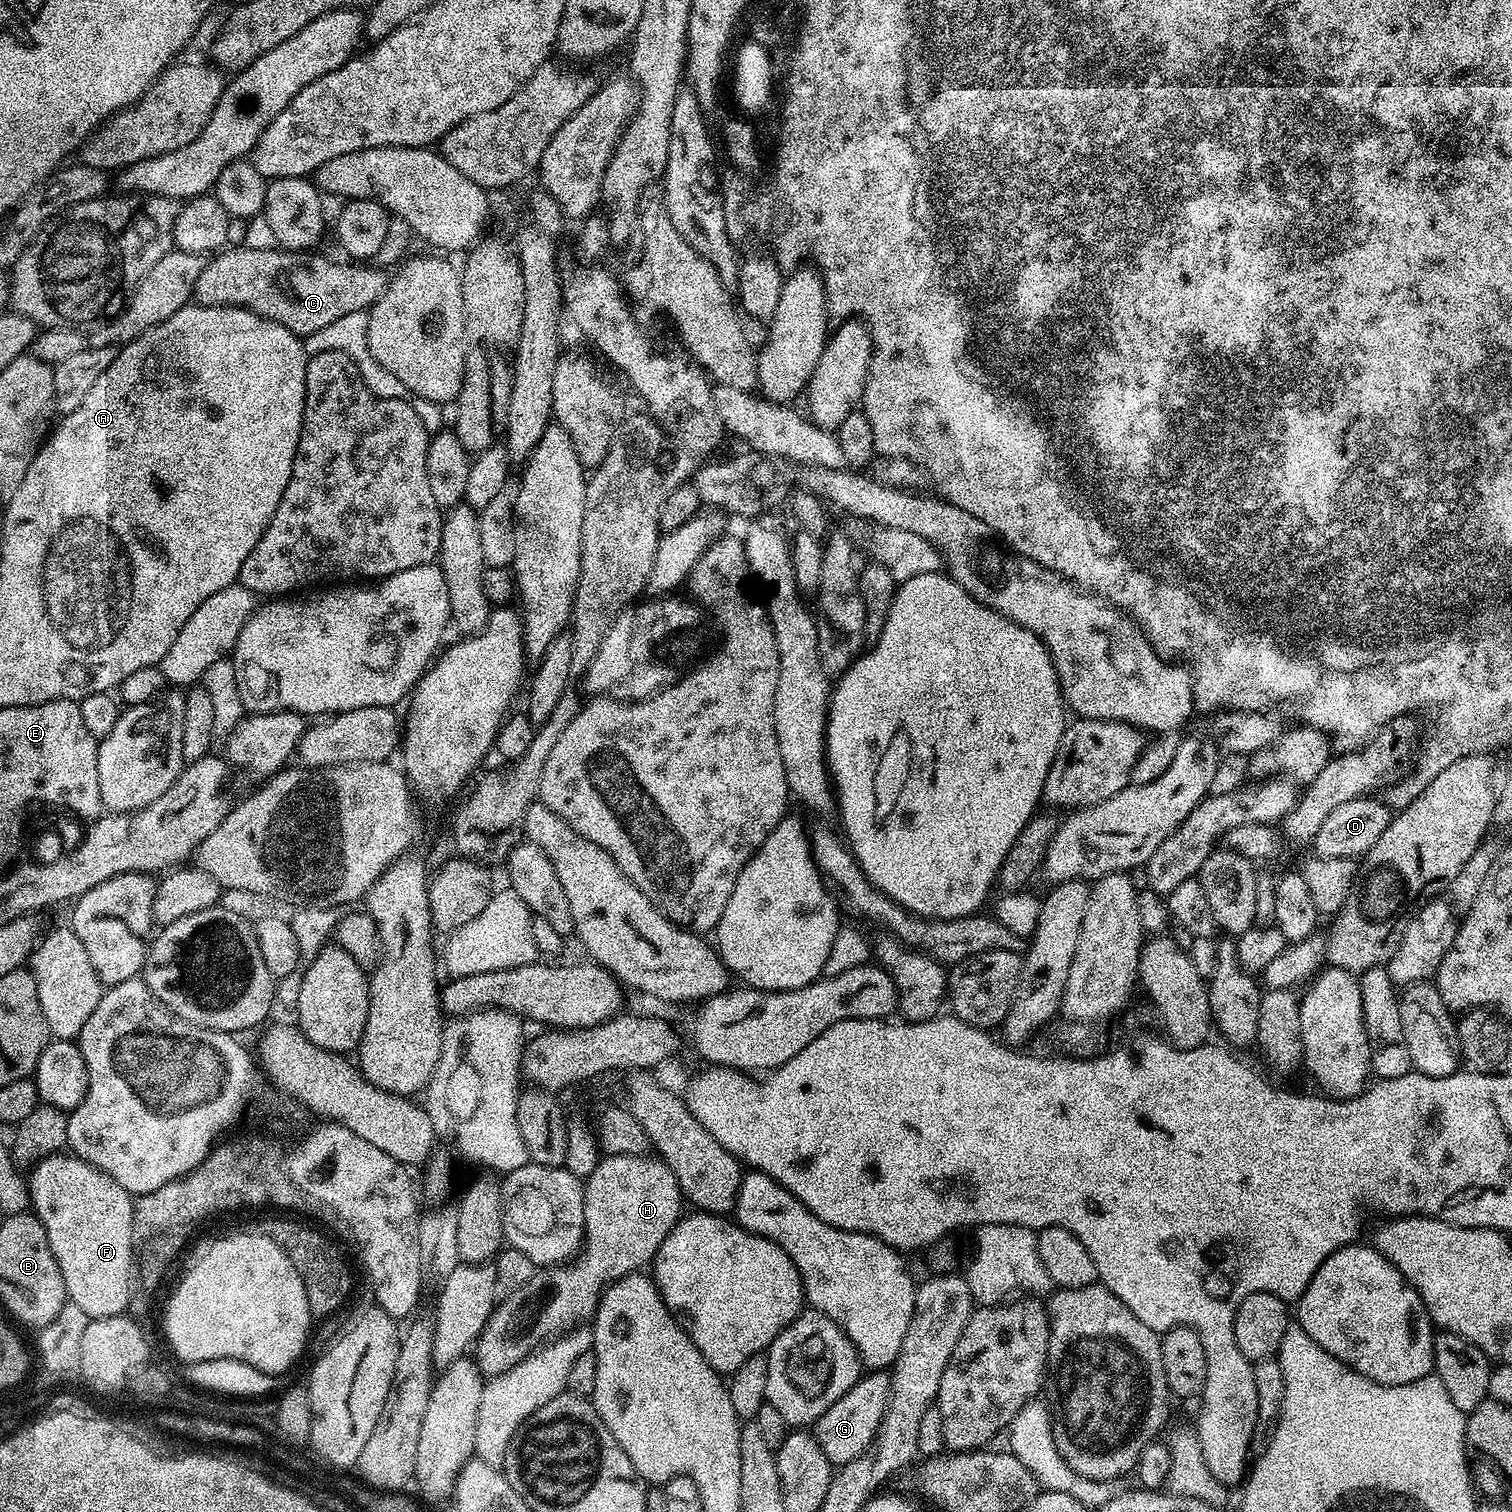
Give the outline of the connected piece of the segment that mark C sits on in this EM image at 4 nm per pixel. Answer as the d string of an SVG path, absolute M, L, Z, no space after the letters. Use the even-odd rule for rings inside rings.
M228 246L215 253L205 263L202 274L198 274L194 300L197 304L206 306L234 305L235 308L249 308L259 316L286 326L296 336L301 338L320 332L322 326L330 326L342 314L363 312L378 302L378 298L388 288L389 273L383 268L369 266L364 262L344 262L327 260L324 256L312 256L308 250L285 250L275 248L246 248L243 246Z

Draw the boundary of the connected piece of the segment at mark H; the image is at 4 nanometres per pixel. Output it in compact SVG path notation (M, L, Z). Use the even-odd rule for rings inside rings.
M652 1154L605 1155L583 1186L583 1247L571 1262L541 1267L526 1286L511 1289L492 1309L474 1345L474 1359L485 1377L510 1370L541 1344L591 1321L601 1292L618 1278L651 1265L666 1234L682 1215L678 1182L670 1174L670 1166Z

